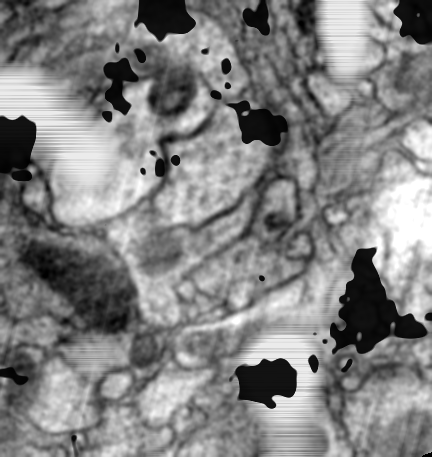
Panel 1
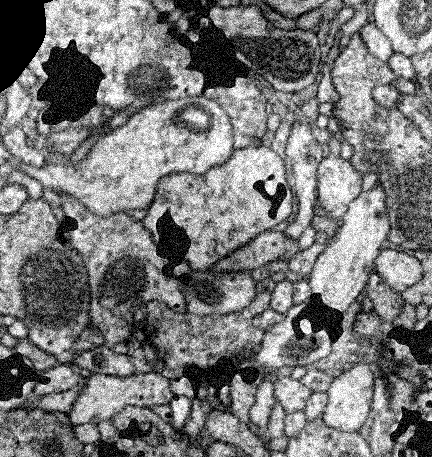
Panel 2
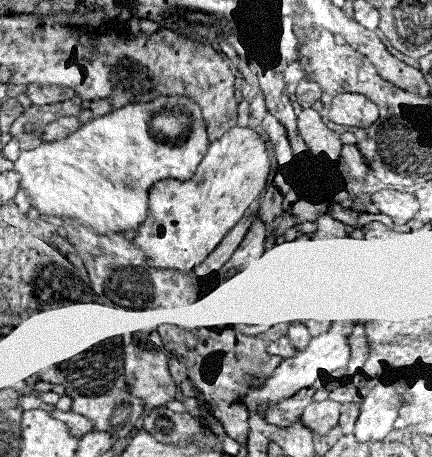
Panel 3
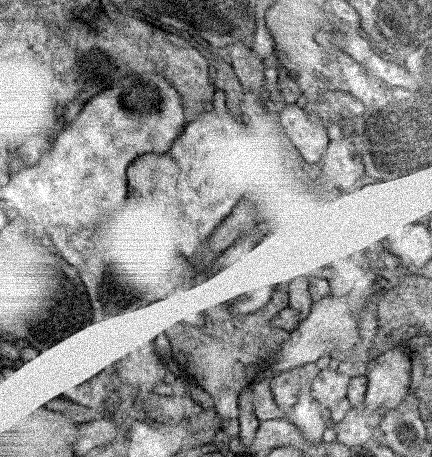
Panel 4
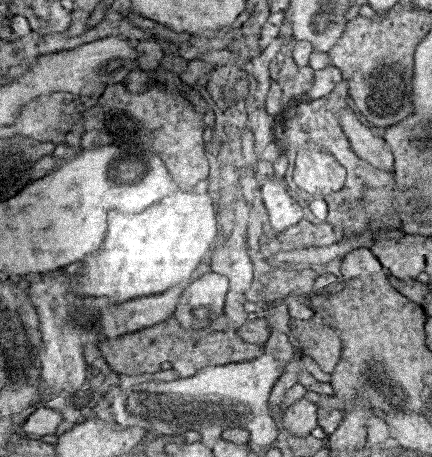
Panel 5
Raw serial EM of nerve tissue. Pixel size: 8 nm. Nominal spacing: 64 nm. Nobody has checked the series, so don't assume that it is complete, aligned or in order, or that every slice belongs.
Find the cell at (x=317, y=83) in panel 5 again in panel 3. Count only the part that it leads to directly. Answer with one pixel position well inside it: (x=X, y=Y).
(x=365, y=12)

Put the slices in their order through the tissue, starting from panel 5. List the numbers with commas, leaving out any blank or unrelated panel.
5, 1, 3, 4, 2

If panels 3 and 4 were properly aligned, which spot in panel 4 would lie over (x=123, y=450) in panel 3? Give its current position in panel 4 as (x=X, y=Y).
(x=119, y=442)

